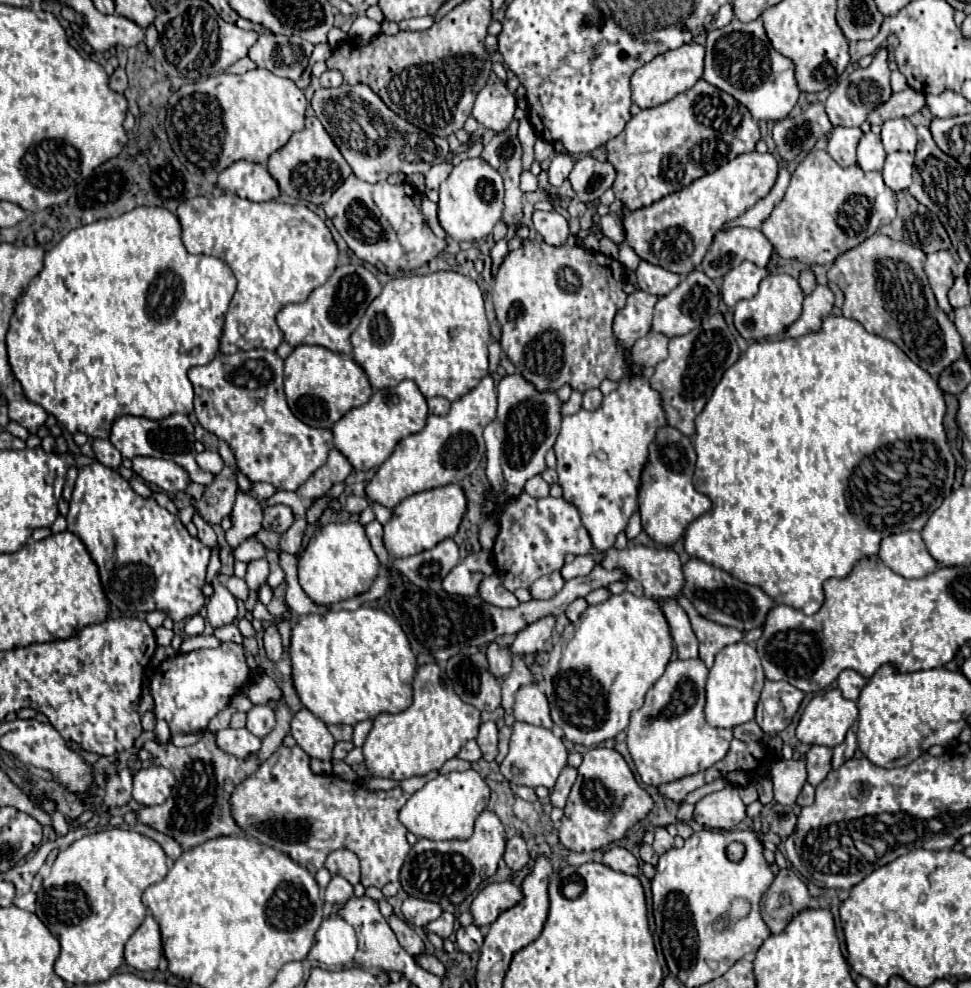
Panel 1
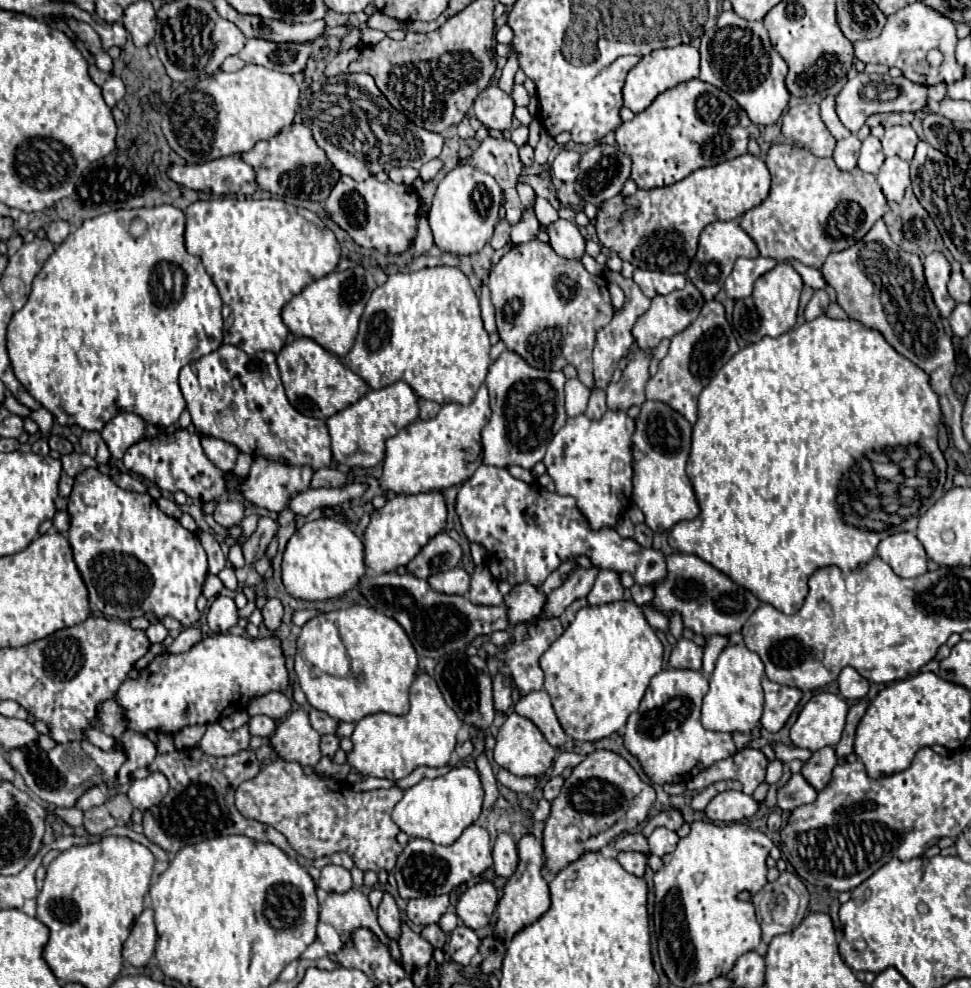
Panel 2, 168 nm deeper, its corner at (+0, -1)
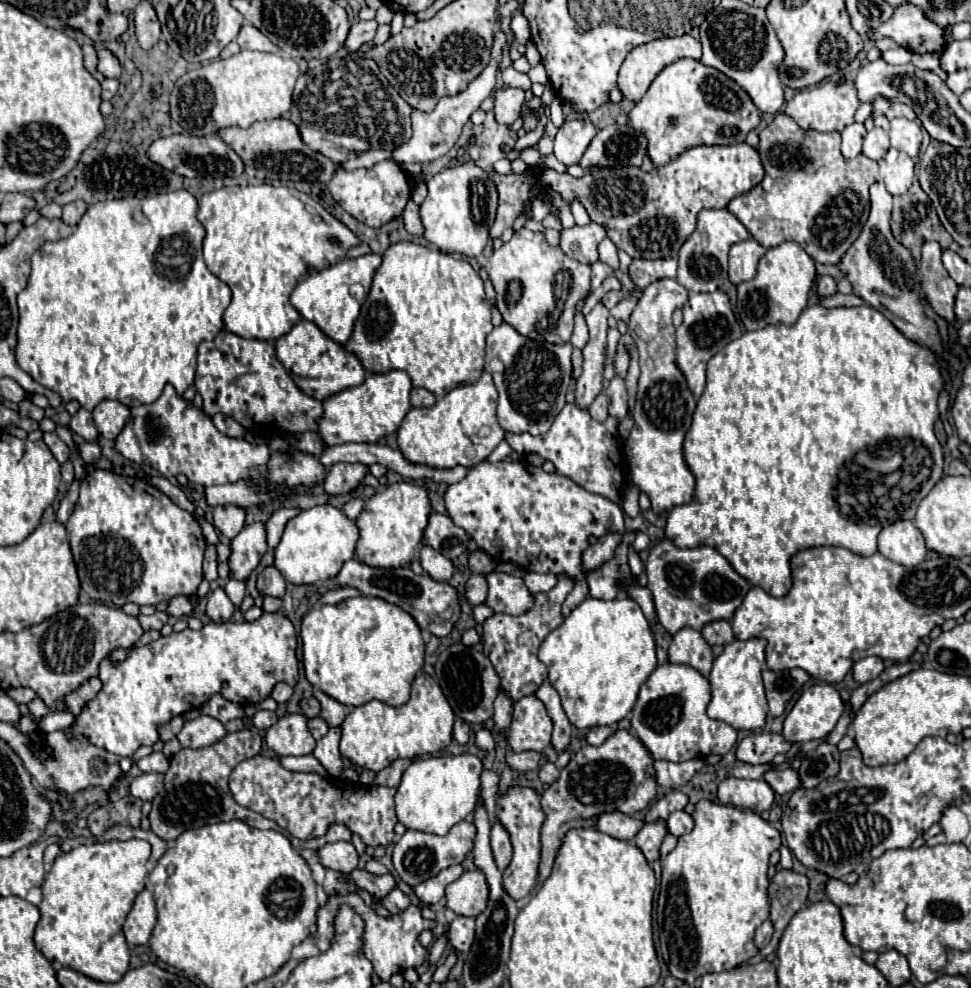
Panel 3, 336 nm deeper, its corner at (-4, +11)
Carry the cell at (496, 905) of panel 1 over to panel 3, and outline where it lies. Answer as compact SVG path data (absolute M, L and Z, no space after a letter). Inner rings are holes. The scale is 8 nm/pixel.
M464 872L446 890L446 906L462 916L480 916L486 910L490 888L484 872Z

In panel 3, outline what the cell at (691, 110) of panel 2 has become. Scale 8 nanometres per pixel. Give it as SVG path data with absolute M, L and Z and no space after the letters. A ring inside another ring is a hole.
M692 58L666 66L628 118L632 128L646 136L648 156L656 168L666 166L694 146L740 144L760 124L758 108L732 78Z

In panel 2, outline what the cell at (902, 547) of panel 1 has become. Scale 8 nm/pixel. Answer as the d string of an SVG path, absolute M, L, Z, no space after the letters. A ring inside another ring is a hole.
M898 532L878 544L878 556L902 578L916 578L926 572L926 552L914 532Z

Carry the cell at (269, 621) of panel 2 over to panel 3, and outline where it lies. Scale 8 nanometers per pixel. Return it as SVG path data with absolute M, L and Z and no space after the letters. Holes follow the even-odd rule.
M268 566L268 568L264 568L264 572L258 576L256 588L258 588L258 592L262 592L264 596L284 598L284 594L286 594L286 580L282 578L282 574L280 574L274 566Z

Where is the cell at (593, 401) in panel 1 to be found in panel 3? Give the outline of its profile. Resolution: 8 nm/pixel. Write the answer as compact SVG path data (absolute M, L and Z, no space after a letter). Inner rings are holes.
M600 392L600 394L596 396L596 400L590 404L588 412L590 412L590 416L596 418L598 422L602 422L604 418L608 418L608 396L606 396L604 392Z

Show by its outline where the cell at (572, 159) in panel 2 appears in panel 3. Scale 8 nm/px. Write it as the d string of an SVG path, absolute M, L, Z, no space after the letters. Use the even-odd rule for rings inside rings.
M566 120L554 138L554 156L564 166L578 164L594 134L596 134L596 128L590 122Z

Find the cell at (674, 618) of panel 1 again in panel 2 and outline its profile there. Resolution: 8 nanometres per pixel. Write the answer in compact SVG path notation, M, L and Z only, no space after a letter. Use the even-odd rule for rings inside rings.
M680 638L670 654L670 666L684 670L702 670L702 648L698 648L688 638Z

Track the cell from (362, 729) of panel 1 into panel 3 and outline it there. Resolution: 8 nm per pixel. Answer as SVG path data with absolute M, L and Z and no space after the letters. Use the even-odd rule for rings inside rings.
M318 690L318 702L322 704L322 714L320 714L320 718L324 718L330 728L340 726L340 724L344 722L344 718L350 714L350 706L344 706L344 704L336 702L334 698L326 696L326 694L320 692L320 690Z

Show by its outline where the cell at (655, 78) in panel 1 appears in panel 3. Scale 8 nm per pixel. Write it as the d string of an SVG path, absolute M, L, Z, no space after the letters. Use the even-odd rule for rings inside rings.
M684 34L680 38L658 38L658 40L652 40L648 44L642 44L642 46L636 46L624 60L622 68L620 68L620 74L618 74L618 86L624 94L626 100L632 100L632 102L638 102L646 90L650 88L652 80L660 74L662 68L666 68L668 64L680 60L680 58L694 58L694 60L700 60L702 56L702 46L696 38L692 38L690 34Z

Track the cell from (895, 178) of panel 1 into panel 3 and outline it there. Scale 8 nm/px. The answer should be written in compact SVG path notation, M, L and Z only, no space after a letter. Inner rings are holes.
M890 148L880 160L880 178L890 194L904 194L914 180L914 160L906 152Z

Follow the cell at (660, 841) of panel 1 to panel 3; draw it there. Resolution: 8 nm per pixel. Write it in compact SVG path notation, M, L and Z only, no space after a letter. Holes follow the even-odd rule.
M684 810L672 812L672 814L668 816L668 820L666 820L666 828L668 828L668 832L670 832L674 838L680 838L682 834L688 834L688 832L692 830L692 826L694 826L692 816L686 814Z

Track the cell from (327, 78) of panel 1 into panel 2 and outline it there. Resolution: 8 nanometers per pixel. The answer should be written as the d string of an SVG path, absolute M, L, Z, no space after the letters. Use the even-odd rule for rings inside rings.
M352 46L350 50L340 52L332 62L328 62L328 66L326 66L326 76L344 74L344 72L348 70L348 64L358 56L358 52L360 52L360 46Z

